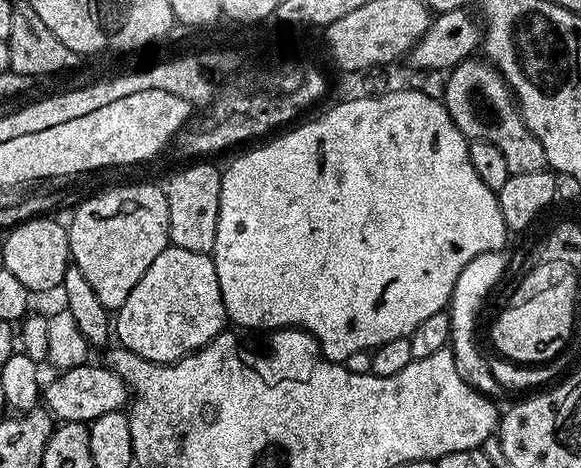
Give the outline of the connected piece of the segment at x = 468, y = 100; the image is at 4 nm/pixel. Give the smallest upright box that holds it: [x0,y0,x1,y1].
[442,58,548,175]

